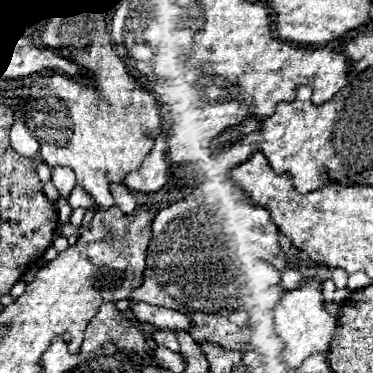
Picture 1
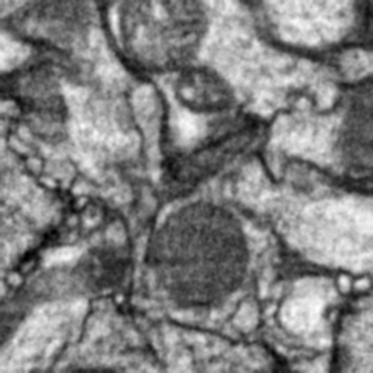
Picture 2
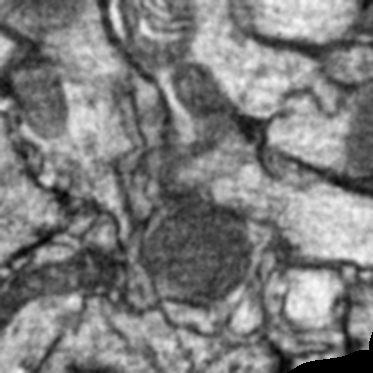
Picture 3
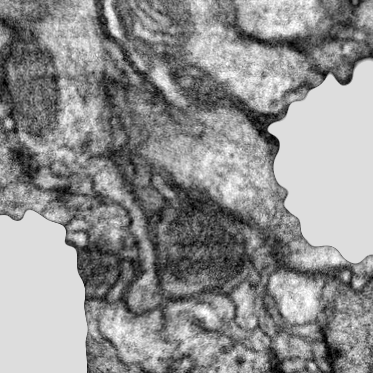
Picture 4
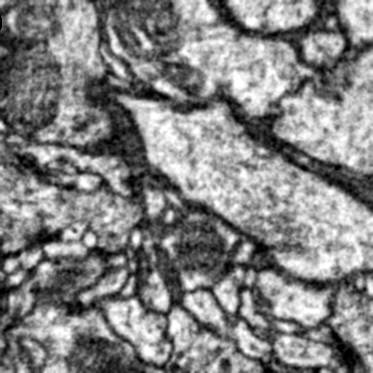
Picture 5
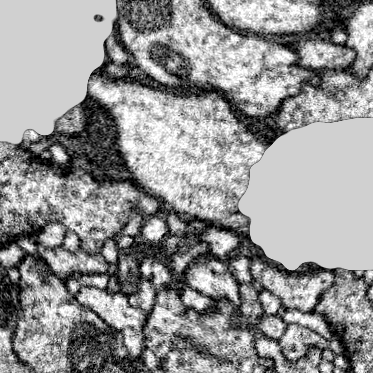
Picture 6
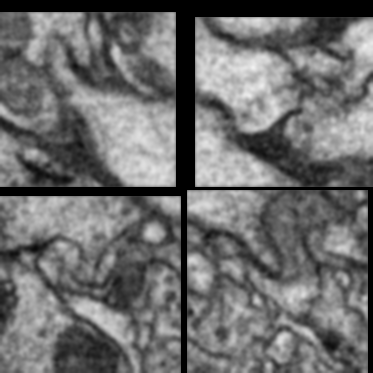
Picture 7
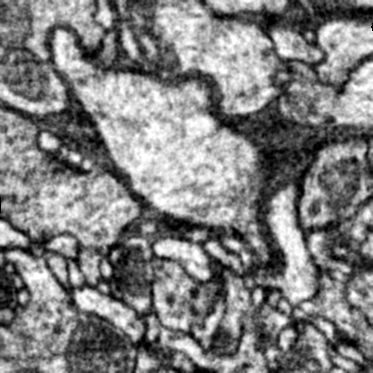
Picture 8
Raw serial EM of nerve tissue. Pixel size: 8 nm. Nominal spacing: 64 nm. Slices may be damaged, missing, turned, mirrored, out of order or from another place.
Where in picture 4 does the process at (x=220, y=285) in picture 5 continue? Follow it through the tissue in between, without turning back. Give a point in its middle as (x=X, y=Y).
(x=246, y=296)

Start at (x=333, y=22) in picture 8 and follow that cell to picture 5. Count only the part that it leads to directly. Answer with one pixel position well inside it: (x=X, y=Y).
(x=372, y=12)

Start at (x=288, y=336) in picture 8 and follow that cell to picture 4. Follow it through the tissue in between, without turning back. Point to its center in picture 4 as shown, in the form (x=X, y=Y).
(x=282, y=346)

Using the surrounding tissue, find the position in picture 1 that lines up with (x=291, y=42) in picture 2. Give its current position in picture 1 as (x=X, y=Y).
(x=291, y=35)

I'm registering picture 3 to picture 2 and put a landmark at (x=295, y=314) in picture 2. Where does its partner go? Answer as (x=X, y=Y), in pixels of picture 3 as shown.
(x=302, y=309)

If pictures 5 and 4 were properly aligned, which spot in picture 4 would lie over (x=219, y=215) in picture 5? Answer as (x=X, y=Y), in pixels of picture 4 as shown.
(x=228, y=213)

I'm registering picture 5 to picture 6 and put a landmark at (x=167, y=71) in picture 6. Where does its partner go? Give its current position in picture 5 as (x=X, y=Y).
(x=167, y=81)

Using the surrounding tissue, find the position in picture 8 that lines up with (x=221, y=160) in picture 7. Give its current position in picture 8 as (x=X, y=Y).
(x=213, y=144)

